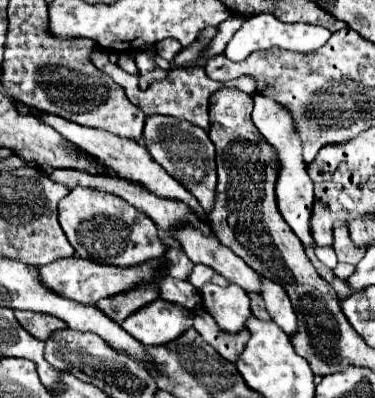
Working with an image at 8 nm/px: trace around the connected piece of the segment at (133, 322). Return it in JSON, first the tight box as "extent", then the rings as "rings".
{"extent":[122,299,192,345],"rings":[[[156,299],[122,321],[122,329],[144,345],[164,345],[192,327],[192,313],[180,305]]]}

